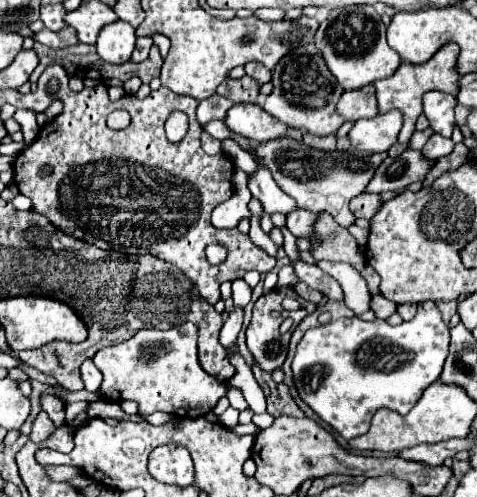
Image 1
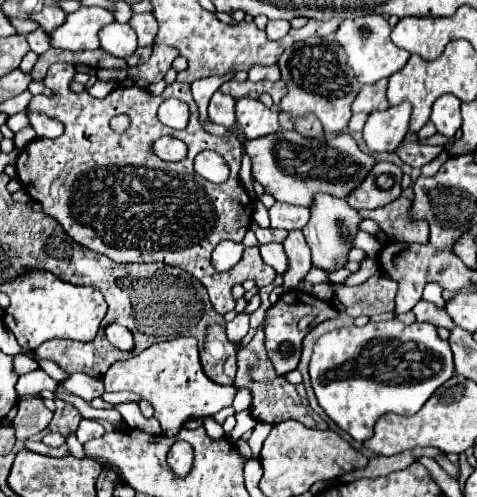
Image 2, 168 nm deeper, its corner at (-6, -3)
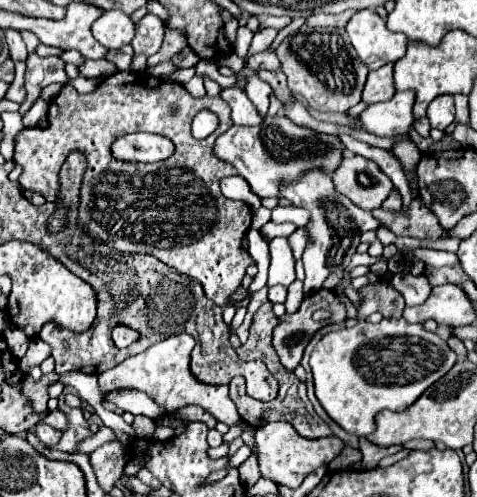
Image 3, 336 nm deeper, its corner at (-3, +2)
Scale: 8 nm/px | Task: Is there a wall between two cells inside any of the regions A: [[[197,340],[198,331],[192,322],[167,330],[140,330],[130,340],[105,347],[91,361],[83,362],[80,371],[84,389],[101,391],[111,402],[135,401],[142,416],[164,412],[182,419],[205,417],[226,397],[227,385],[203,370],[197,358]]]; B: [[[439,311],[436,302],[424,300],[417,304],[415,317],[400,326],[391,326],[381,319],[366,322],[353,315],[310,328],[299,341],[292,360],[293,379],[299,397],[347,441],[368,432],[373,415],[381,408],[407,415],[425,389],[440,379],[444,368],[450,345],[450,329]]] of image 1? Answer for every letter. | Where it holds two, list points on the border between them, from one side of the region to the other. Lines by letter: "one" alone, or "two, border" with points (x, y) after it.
A: two, border (91, 361), (100, 375), (100, 390)
B: one

